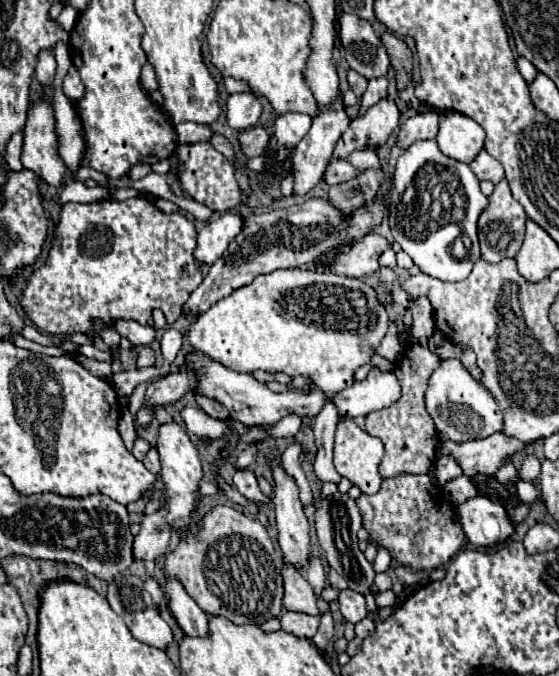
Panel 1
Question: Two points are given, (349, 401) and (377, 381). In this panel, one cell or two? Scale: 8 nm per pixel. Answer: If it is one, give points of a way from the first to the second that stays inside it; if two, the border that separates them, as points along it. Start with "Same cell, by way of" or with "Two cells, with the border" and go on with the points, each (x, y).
Same cell, by way of (370, 400)

